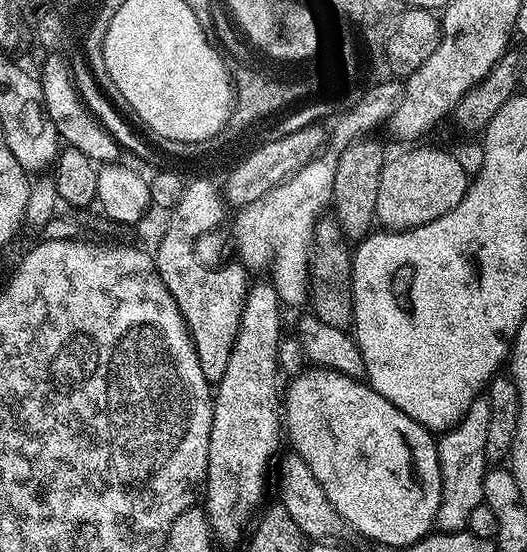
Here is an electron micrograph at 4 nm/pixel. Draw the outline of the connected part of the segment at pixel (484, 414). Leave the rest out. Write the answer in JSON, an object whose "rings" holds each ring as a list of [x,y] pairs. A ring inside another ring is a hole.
{"rings":[[[486,399],[475,400],[454,428],[438,437],[439,465],[441,466],[441,500],[435,524],[441,532],[464,531],[469,514],[483,503],[483,479],[489,470],[485,441],[489,435],[491,405]]]}

